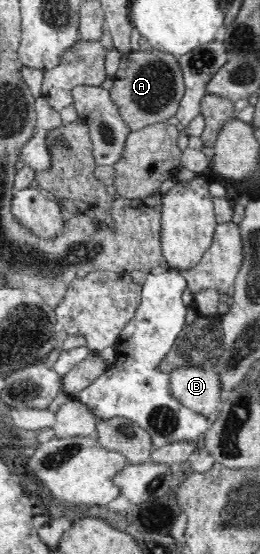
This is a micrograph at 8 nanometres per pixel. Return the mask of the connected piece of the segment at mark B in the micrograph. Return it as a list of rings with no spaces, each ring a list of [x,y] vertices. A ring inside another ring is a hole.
[[[183,366],[168,373],[170,388],[181,404],[208,419],[217,419],[225,399],[220,377],[207,366]]]

